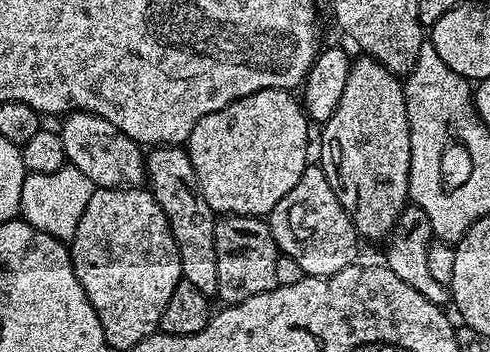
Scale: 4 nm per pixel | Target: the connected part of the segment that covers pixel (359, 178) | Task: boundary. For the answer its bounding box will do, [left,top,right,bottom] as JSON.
[321,57,410,243]

